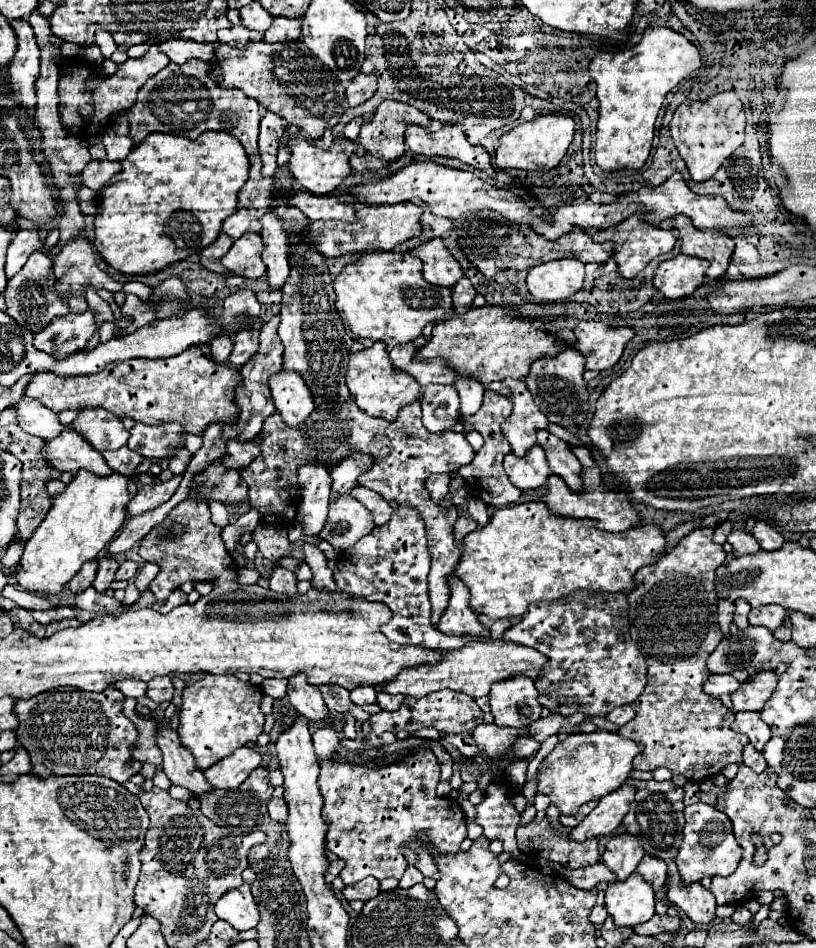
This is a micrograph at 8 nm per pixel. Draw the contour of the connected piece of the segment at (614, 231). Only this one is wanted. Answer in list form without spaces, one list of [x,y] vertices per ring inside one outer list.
[[[633,216],[633,218],[627,218],[625,222],[617,224],[615,228],[607,228],[607,230],[599,230],[593,234],[593,240],[595,242],[613,242],[615,248],[613,248],[613,258],[619,266],[619,274],[623,278],[633,278],[637,272],[641,272],[655,256],[659,254],[665,254],[665,252],[671,252],[673,246],[675,246],[675,236],[671,234],[671,230],[661,230],[661,228],[655,228],[651,226],[649,222],[641,220],[639,216]]]

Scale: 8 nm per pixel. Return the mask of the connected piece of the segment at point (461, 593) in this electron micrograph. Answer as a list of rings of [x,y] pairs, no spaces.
[[[453,574],[449,576],[449,586],[451,586],[449,606],[443,612],[437,628],[443,634],[489,638],[489,630],[479,622],[477,614],[469,608],[469,590],[467,590],[467,586]]]

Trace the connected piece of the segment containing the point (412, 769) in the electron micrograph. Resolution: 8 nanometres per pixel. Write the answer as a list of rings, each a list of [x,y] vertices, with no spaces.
[[[419,746],[419,748],[415,748],[415,752],[403,756],[401,760],[397,760],[389,766],[379,766],[379,768],[365,766],[363,762],[347,762],[347,760],[337,760],[337,758],[319,762],[319,766],[321,766],[319,790],[325,800],[323,818],[329,824],[327,850],[335,852],[341,860],[345,860],[345,868],[339,874],[345,884],[357,884],[359,880],[363,880],[367,876],[375,876],[377,880],[391,876],[391,878],[399,880],[407,868],[407,860],[401,854],[401,846],[409,846],[417,854],[415,868],[421,870],[423,876],[437,880],[439,870],[437,870],[433,858],[417,842],[415,834],[425,832],[431,838],[431,846],[443,854],[459,852],[459,844],[467,838],[467,826],[465,826],[465,816],[463,816],[461,804],[453,798],[439,798],[435,794],[435,788],[439,784],[439,764],[437,764],[435,754],[429,748]]]

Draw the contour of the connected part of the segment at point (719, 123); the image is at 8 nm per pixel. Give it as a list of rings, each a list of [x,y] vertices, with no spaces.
[[[721,92],[711,96],[707,102],[681,104],[671,120],[671,138],[689,168],[689,174],[695,182],[709,180],[725,158],[729,158],[743,144],[745,114],[739,98],[733,92]]]

